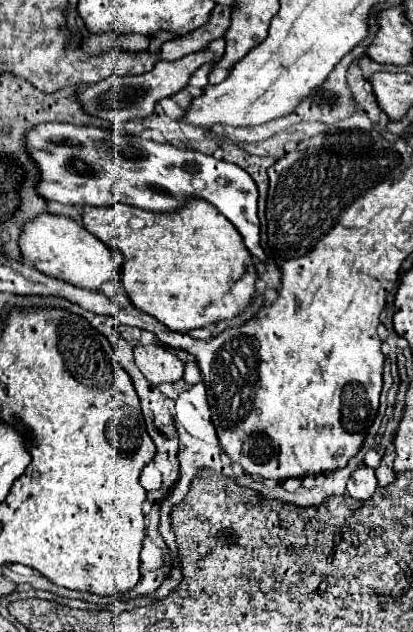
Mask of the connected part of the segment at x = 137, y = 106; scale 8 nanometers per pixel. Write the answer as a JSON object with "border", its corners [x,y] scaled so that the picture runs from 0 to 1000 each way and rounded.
{"border":[[[530,60],[506,68],[489,79],[441,90],[441,93],[402,97],[397,103],[373,103],[373,109],[358,112],[358,116],[324,119],[324,122],[262,122],[262,125],[247,125],[232,134],[208,138],[203,144],[189,144],[184,157],[213,182],[257,188],[266,195],[305,195],[305,191],[329,188],[329,185],[358,185],[358,182],[368,182],[378,160],[397,157],[397,153],[412,153],[426,144],[446,141],[455,134],[460,119],[479,106],[496,100],[528,98],[542,85],[545,73],[542,60]]]}

